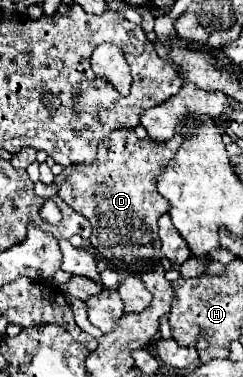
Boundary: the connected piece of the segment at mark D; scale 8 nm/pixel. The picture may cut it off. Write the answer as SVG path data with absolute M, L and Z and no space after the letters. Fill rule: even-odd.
M121 128L111 132L97 150L97 156L89 164L73 164L63 168L63 172L55 178L55 184L59 186L59 196L79 214L83 214L93 230L99 230L97 234L97 252L107 260L109 268L115 272L127 272L133 276L139 276L147 270L151 262L159 262L159 250L161 250L161 240L159 240L159 226L157 220L161 214L169 210L167 200L157 192L157 176L161 174L161 168L165 166L165 160L171 160L181 144L181 138L175 136L167 142L155 142L153 138L137 138L137 134L131 128Z

